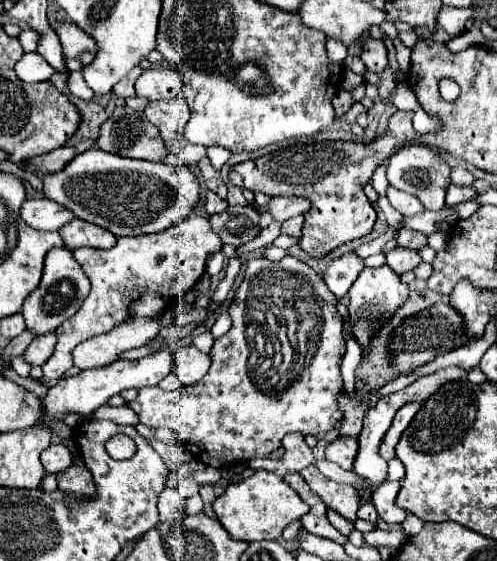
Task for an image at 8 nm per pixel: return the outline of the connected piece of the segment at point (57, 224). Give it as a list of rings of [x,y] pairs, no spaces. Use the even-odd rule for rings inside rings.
[[[42,197],[26,199],[20,207],[20,217],[38,231],[58,231],[64,223],[72,221],[74,215],[66,207]]]

